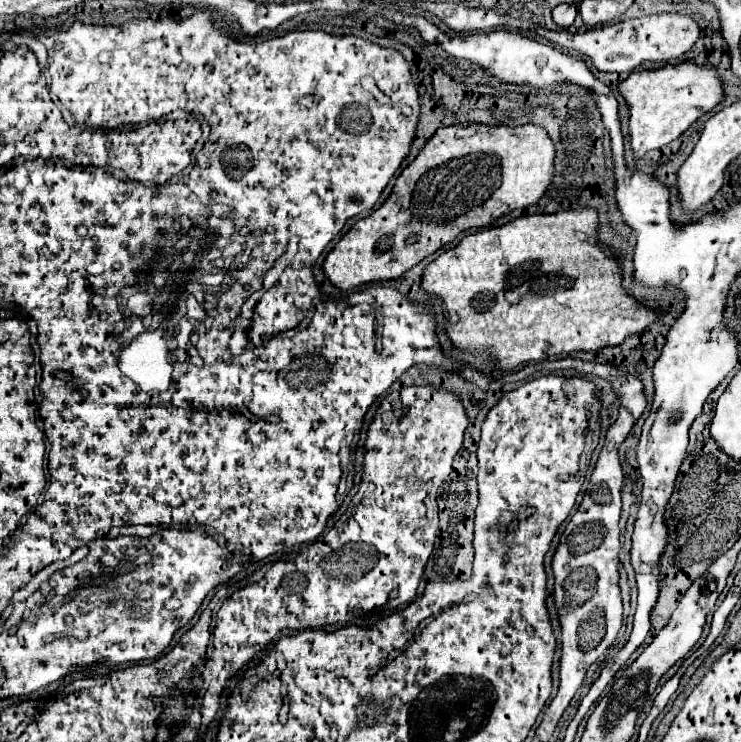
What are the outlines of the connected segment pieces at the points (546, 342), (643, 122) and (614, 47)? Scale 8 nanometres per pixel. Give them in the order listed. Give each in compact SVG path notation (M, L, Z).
M594 208L526 214L512 218L504 226L468 234L456 248L442 252L426 266L422 290L442 296L450 340L462 350L494 354L502 370L578 350L592 352L604 346L618 346L626 336L642 332L660 318L654 308L640 304L622 286L618 256L598 240Z
M686 60L676 66L668 64L662 70L632 72L620 84L620 94L630 108L630 138L634 158L642 158L646 152L674 142L700 116L712 112L714 106L724 100L724 78L714 66Z
M652 14L644 18L622 20L612 26L588 30L584 34L574 34L564 48L576 50L592 60L600 72L632 72L646 62L666 64L684 56L698 40L700 26L684 14Z

